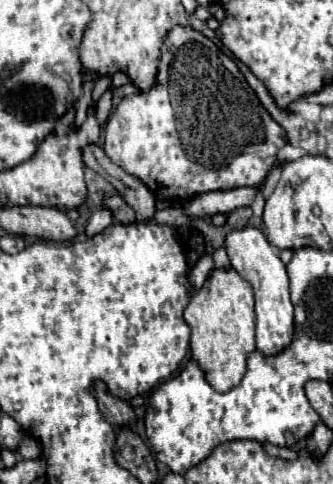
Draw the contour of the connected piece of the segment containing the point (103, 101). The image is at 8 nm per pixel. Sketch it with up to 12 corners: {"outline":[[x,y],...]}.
{"outline":[[107,89],[97,103],[97,121],[103,127],[111,111],[111,93]]}

